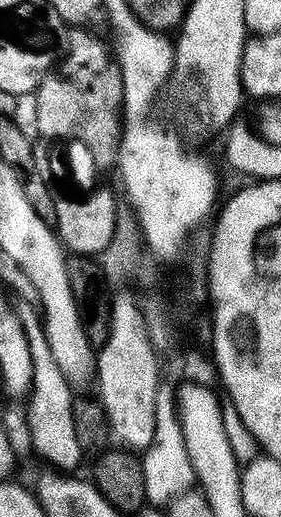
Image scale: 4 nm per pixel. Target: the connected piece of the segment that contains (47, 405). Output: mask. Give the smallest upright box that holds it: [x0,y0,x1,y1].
[18,308,85,471]

